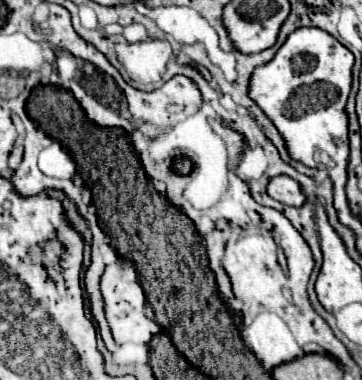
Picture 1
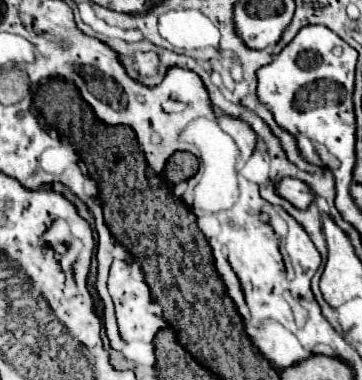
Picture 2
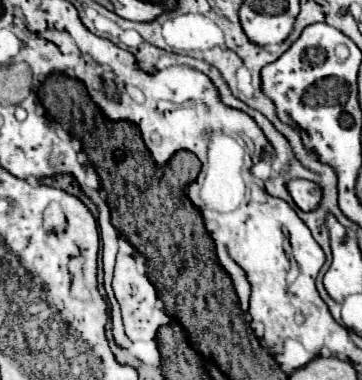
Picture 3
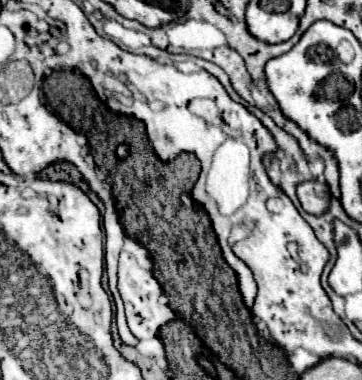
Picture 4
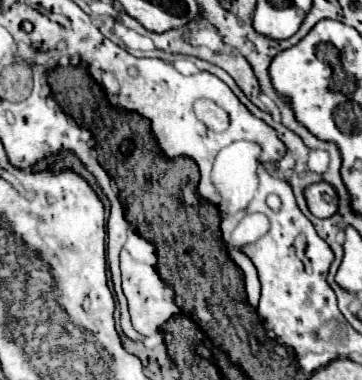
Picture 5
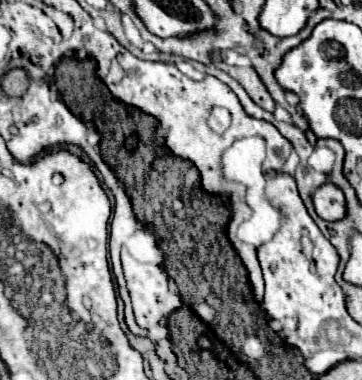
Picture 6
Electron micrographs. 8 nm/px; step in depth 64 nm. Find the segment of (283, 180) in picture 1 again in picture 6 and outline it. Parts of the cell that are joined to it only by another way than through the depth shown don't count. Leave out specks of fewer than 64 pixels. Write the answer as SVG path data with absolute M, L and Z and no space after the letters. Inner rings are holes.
M326 182L312 194L314 210L324 220L340 220L344 218L344 194L334 184Z

